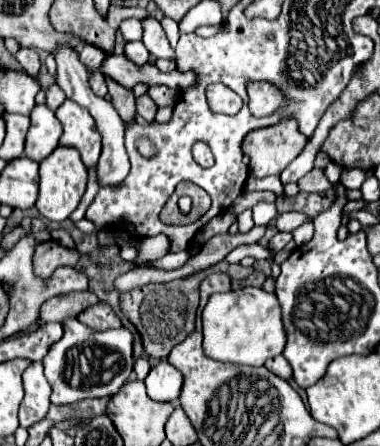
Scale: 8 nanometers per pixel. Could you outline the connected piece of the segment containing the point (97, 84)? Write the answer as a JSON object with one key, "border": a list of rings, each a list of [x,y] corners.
{"border":[[[91,73],[89,75],[89,85],[95,91],[95,95],[99,95],[99,97],[107,95],[107,81],[105,81],[105,77],[101,73]]]}

